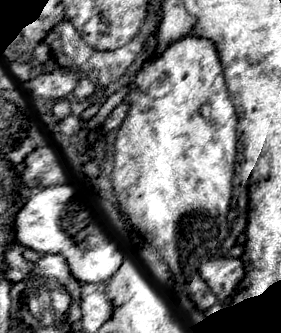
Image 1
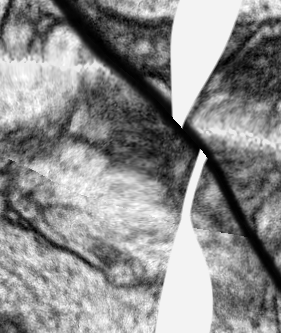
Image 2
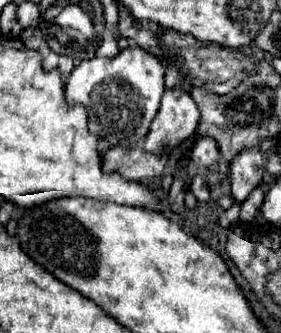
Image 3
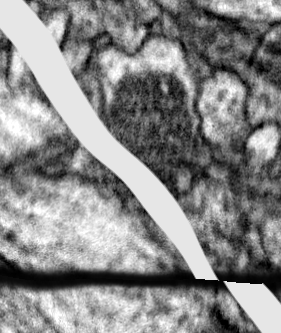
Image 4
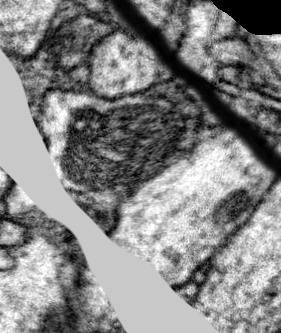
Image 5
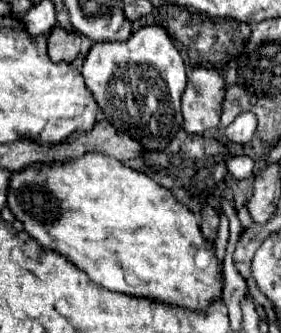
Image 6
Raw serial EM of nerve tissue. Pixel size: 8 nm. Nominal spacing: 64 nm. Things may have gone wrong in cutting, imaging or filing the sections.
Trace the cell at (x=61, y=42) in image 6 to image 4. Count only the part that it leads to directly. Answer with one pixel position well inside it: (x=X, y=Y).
(x=74, y=56)

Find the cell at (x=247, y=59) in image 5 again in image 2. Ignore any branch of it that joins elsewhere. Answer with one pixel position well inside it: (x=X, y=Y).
(x=271, y=219)

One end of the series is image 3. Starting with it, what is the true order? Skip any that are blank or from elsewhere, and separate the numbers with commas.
3, 1, 6, 2, 4, 5

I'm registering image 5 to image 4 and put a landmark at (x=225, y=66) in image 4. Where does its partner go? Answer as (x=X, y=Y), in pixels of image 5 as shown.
(x=90, y=48)

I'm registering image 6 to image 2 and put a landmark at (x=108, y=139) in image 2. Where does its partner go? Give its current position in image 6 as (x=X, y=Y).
(x=120, y=154)

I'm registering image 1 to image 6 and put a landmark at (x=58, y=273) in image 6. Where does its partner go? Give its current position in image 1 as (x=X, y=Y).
(x=269, y=168)

